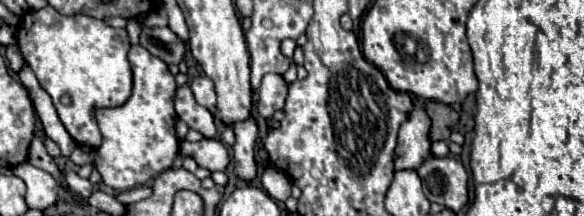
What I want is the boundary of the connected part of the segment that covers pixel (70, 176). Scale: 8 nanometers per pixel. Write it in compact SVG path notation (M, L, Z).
M67 172L67 182L69 182L69 186L71 186L77 194L81 194L83 198L87 198L87 196L93 192L91 182L89 182L89 180L79 178L79 176L77 176L77 172Z

